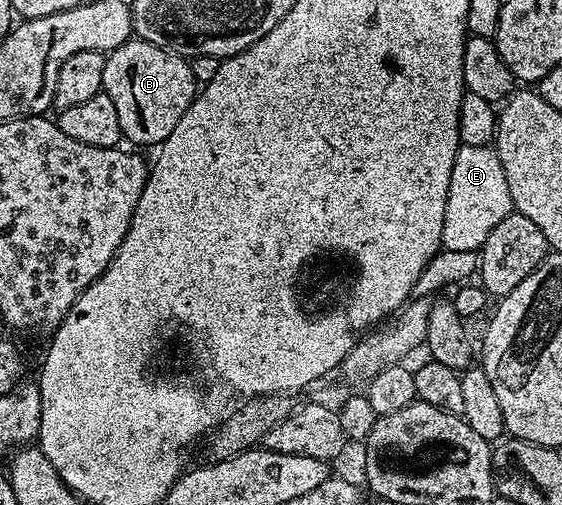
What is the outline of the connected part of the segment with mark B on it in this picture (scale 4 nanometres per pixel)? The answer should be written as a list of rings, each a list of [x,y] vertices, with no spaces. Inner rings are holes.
[[[131,37],[127,43],[106,55],[102,91],[108,97],[112,97],[112,105],[116,105],[116,117],[120,117],[120,129],[127,140],[131,139],[134,143],[161,145],[168,137],[168,133],[176,129],[180,117],[184,117],[184,113],[192,105],[196,84],[189,62],[177,51],[170,51],[166,47]]]

